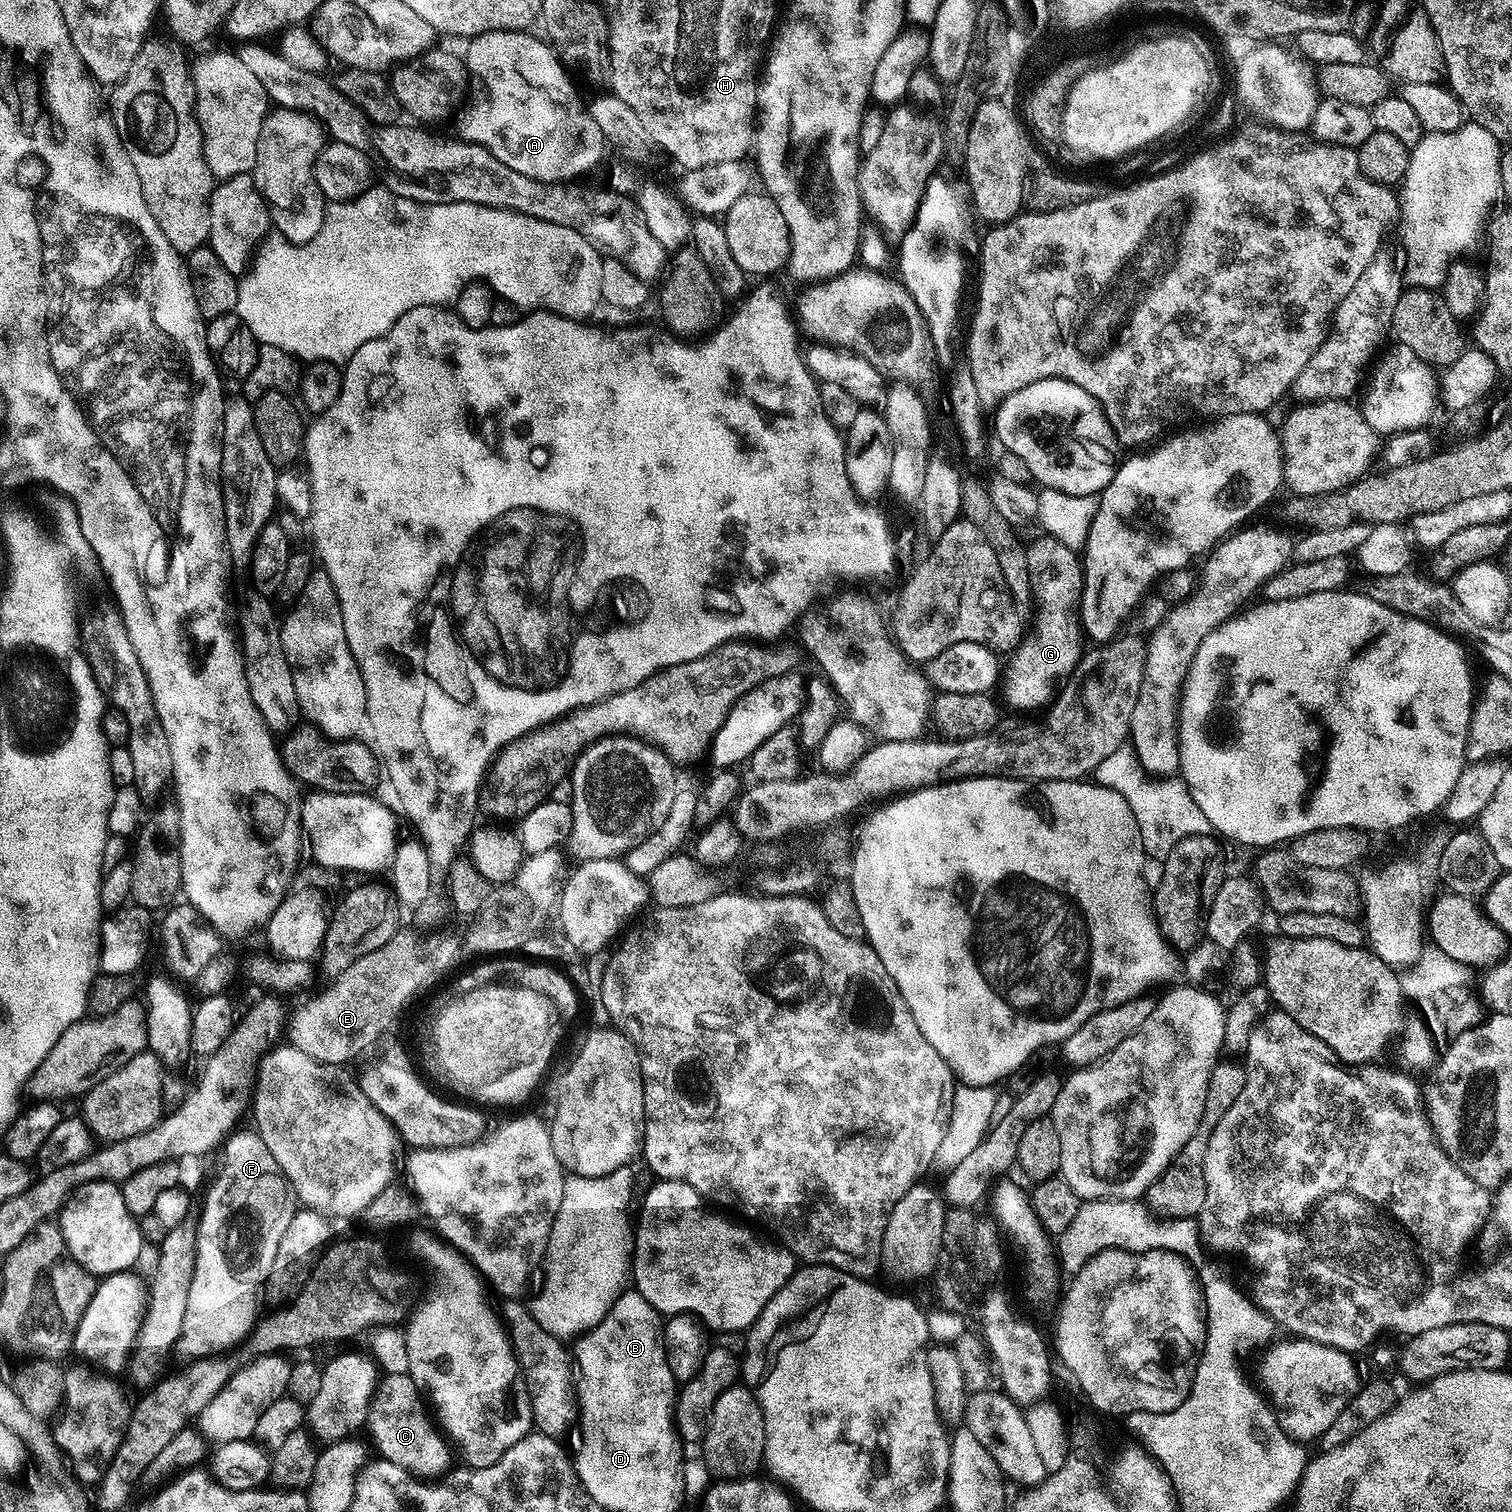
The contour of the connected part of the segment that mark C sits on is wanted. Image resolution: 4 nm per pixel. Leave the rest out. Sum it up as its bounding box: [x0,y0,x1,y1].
[366,1371,452,1477]

